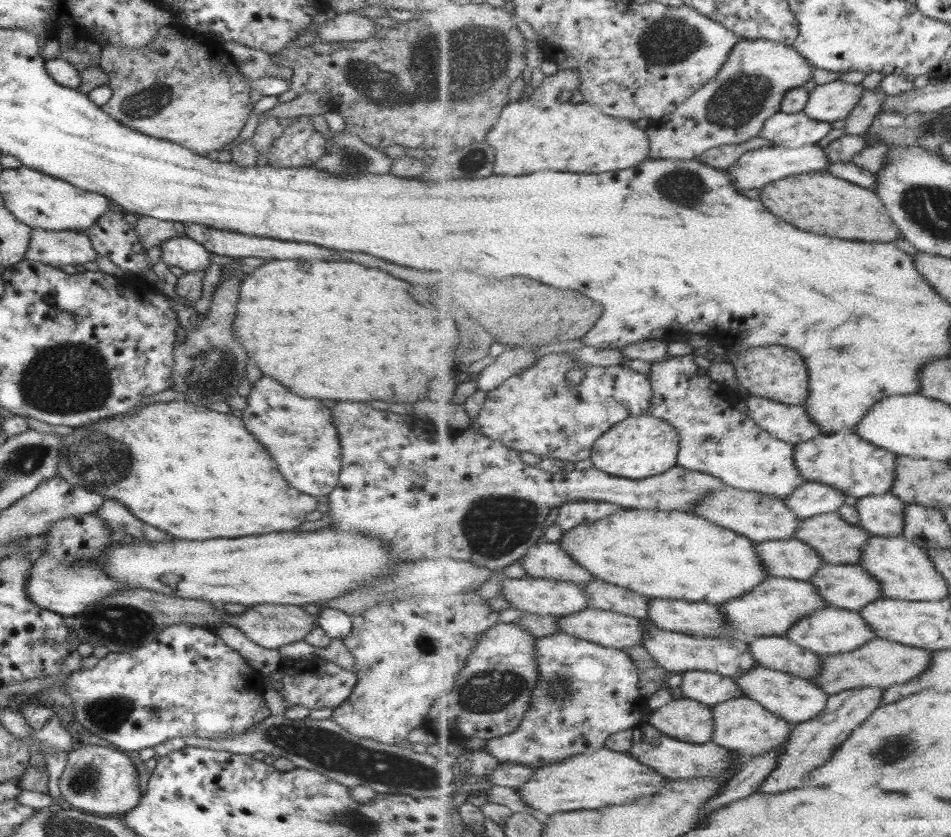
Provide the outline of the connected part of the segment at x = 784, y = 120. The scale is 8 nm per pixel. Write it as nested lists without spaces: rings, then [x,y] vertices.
[[[779,111],[767,120],[760,136],[767,137],[777,146],[802,148],[823,140],[831,130],[831,123],[815,120],[803,111],[797,114]]]

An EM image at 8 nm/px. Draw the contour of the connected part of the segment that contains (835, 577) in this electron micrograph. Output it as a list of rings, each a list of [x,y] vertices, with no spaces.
[[[827,563],[810,581],[831,607],[860,611],[874,600],[883,598],[880,580],[860,564]]]

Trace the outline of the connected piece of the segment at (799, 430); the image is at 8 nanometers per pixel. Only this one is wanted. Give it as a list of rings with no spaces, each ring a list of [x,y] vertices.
[[[753,394],[747,396],[746,400],[752,419],[756,420],[761,428],[790,445],[804,443],[827,434],[822,432],[820,425],[809,416],[804,405],[783,404],[781,401]]]

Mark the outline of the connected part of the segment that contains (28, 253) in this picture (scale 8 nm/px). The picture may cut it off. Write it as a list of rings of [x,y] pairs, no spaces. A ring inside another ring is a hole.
[[[32,229],[23,259],[69,270],[76,264],[91,267],[96,257],[84,232]]]

